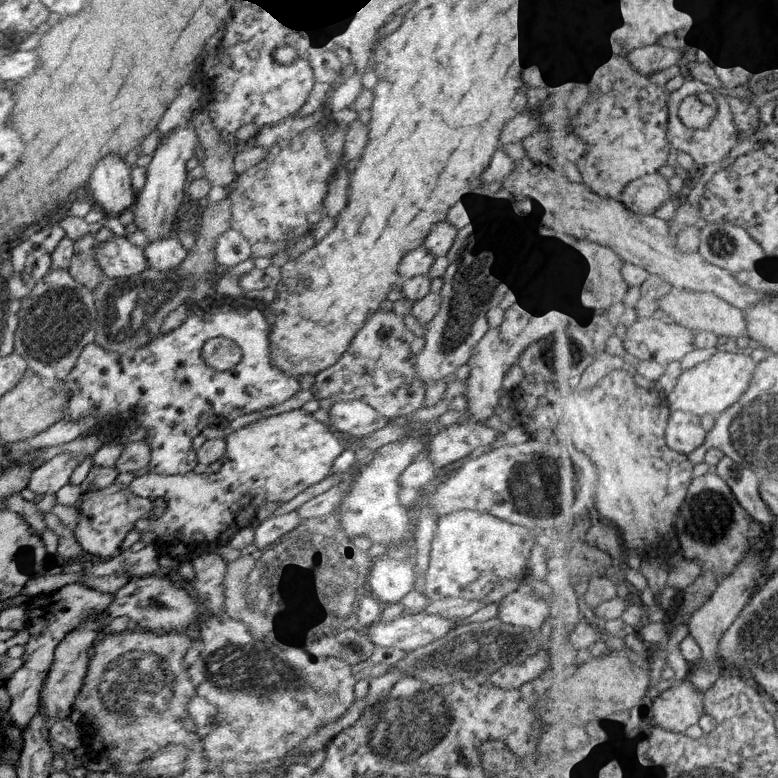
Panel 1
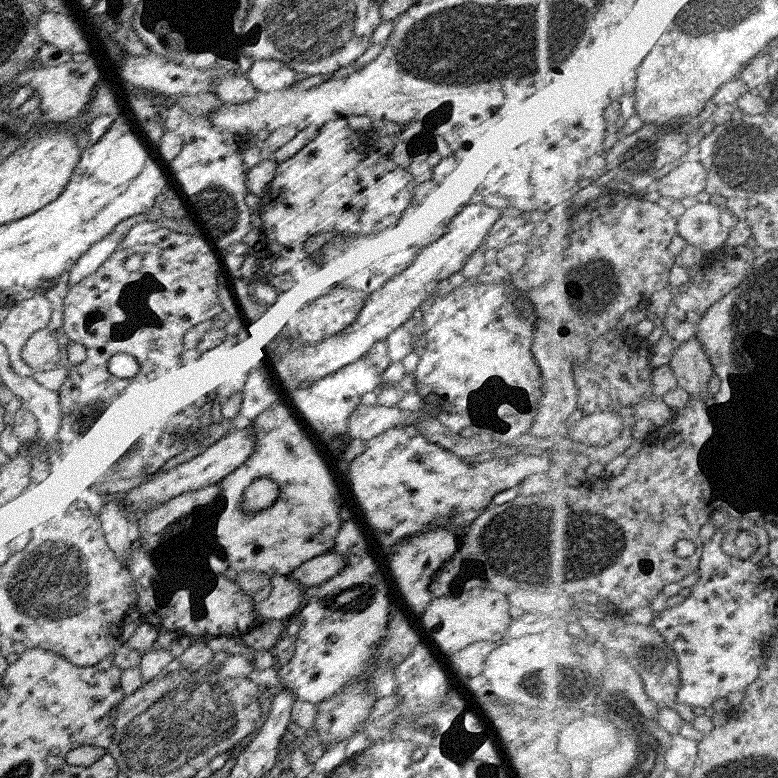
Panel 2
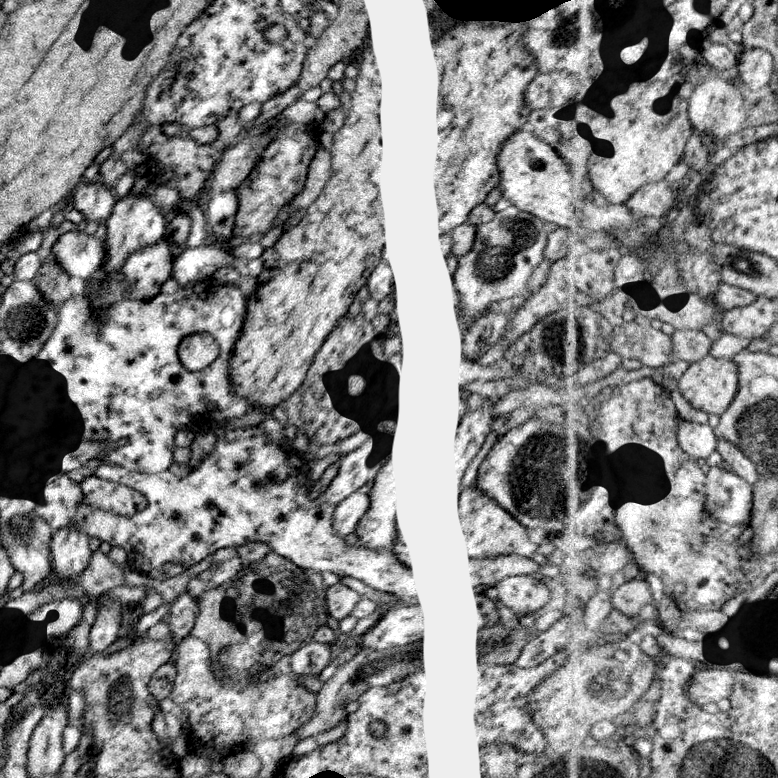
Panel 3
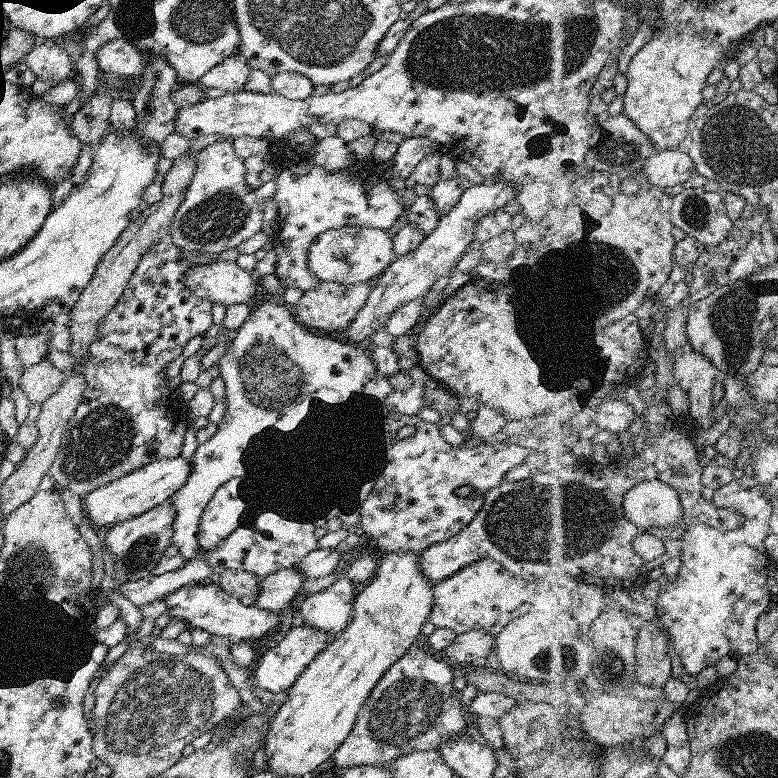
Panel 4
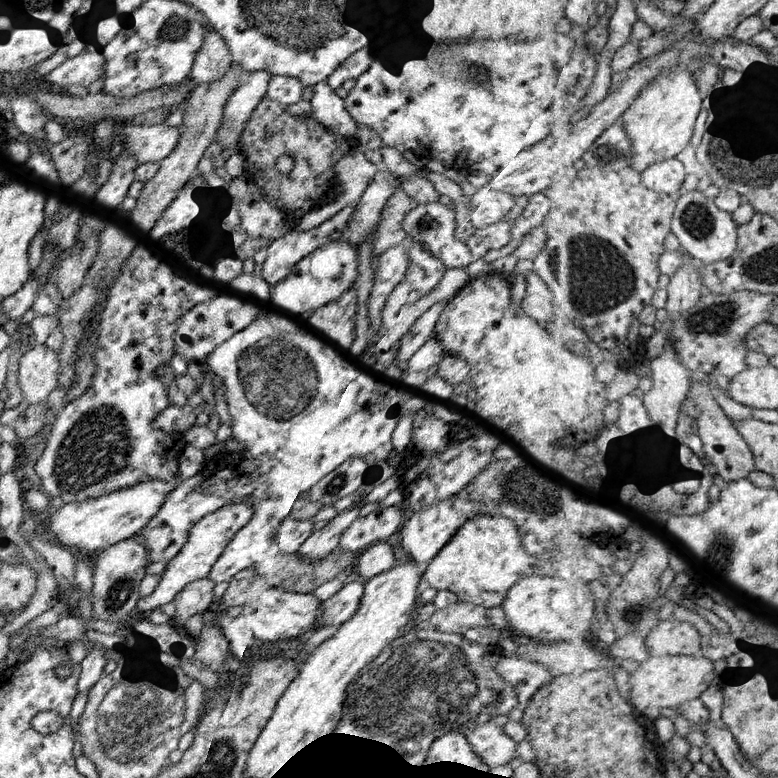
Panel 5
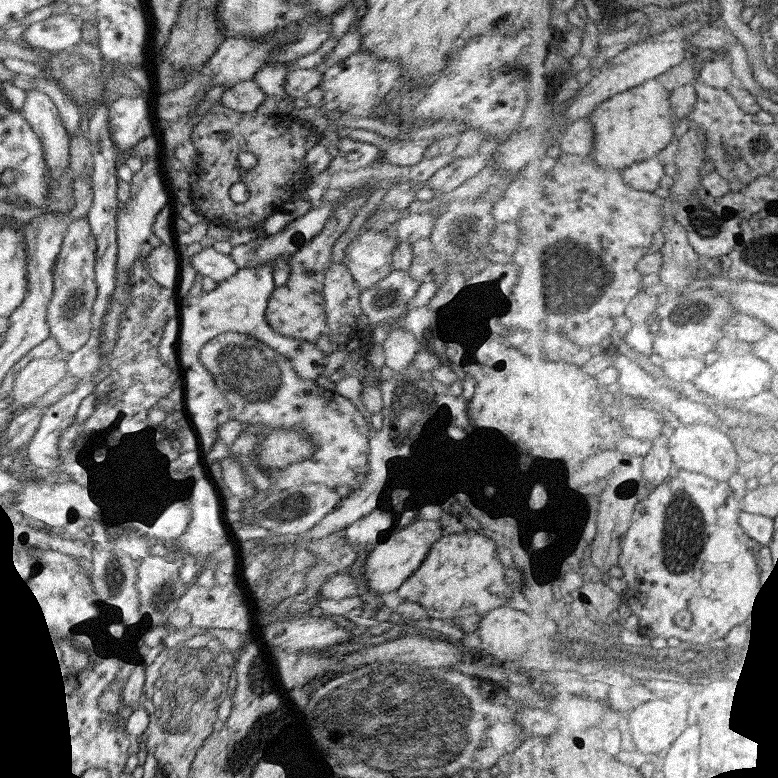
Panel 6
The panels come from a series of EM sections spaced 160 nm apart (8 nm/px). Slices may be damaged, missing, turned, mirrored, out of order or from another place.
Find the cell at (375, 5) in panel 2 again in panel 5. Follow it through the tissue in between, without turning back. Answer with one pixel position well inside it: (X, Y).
(298, 20)

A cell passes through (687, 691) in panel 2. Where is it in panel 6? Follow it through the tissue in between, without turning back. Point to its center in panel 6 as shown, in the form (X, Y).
(684, 547)

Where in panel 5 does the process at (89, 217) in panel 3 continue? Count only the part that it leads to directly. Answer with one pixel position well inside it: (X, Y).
(154, 144)

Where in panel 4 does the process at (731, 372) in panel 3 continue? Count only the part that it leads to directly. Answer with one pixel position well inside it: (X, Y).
(769, 384)

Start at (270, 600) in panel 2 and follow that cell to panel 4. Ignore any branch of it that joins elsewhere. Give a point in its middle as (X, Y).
(278, 589)

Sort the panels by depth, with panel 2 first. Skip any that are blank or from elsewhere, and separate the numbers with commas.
2, 4, 5, 6, 1, 3

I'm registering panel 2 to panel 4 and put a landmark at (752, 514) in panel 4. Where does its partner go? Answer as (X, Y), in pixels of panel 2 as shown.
(763, 537)

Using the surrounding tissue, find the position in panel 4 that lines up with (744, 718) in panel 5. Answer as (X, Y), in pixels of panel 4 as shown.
(710, 755)

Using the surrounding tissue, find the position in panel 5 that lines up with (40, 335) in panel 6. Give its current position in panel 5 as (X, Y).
(34, 321)

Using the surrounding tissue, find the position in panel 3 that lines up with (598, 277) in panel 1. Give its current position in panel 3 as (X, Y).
(607, 276)

